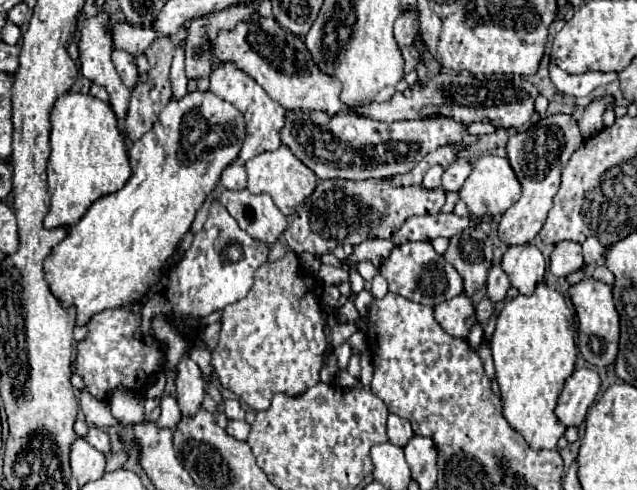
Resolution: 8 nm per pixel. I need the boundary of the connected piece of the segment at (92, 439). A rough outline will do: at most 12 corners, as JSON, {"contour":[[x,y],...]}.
{"contour":[[90,427],[86,441],[102,451],[112,453],[110,435]]}

